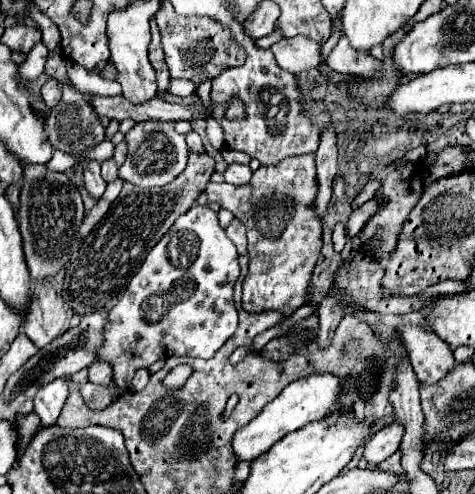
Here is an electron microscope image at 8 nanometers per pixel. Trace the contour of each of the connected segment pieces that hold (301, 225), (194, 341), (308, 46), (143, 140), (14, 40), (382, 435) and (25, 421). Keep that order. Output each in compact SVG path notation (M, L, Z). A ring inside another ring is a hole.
M303 154L285 158L277 166L261 166L253 172L249 184L233 186L233 184L207 184L209 202L217 202L221 208L233 212L237 220L247 226L249 240L249 274L243 280L243 308L245 310L275 310L283 316L291 316L301 306L307 304L307 288L311 284L311 276L321 252L321 222L313 216L313 196L317 194L317 178L315 178L315 154Z
M193 206L193 208L191 208L189 212L185 212L185 214L173 224L173 228L153 246L153 250L149 252L149 256L147 256L145 262L141 264L139 272L131 278L131 282L129 282L129 286L125 288L123 296L119 298L119 302L109 310L109 324L107 324L107 330L105 330L105 344L101 346L101 356L99 356L99 358L113 364L113 378L115 378L117 386L119 386L121 390L125 390L125 388L131 384L131 380L133 380L133 376L135 376L135 372L137 372L139 368L151 366L151 364L153 364L155 360L159 360L159 358L167 358L167 356L195 356L195 358L199 356L199 358L211 358L211 356L225 344L225 340L229 340L229 336L233 336L233 332L235 332L235 328L237 328L237 310L235 310L235 306L233 306L233 284L235 284L237 276L239 276L237 250L235 250L233 242L227 238L225 230L219 226L217 214L215 214L209 206Z
M295 36L295 38L283 38L277 44L271 46L277 66L287 72L303 72L309 68L317 66L319 60L319 44L313 44L305 36Z
M137 122L137 126L125 134L125 142L129 146L127 160L119 168L119 178L127 180L139 188L153 188L153 186L165 186L171 180L175 180L187 164L189 146L181 134L173 130L171 122Z
M17 22L5 30L5 34L1 36L1 42L5 46L9 46L11 50L29 52L29 48L33 48L33 44L41 42L41 30Z
M393 422L381 430L377 430L363 448L363 458L369 462L369 466L379 466L385 458L395 454L399 450L399 442L403 436L403 426Z
M29 412L29 414L15 416L13 424L15 424L15 432L17 432L17 450L21 456L27 450L27 446L31 444L33 436L37 434L41 420L39 420L39 416L35 416L35 412Z

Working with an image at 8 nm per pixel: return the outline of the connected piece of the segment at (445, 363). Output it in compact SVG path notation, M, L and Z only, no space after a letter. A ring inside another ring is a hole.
M401 324L397 326L397 334L401 336L411 356L411 366L419 382L433 384L453 368L453 352L439 336L435 336L427 328L415 324Z

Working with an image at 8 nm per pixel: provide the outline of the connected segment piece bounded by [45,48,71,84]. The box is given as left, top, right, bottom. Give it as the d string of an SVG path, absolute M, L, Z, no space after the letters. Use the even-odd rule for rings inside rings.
M59 48L49 54L47 64L45 64L45 74L47 74L49 78L59 80L59 84L63 84L63 82L71 84L71 80L69 80L69 76L67 76L67 70L65 70L65 58L63 58L63 54L61 54Z

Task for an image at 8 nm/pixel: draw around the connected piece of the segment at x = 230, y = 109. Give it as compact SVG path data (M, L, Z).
M231 98L231 100L229 100L229 106L227 106L227 110L225 110L225 116L227 116L229 120L235 120L235 122L245 120L245 106L241 104L239 98Z

